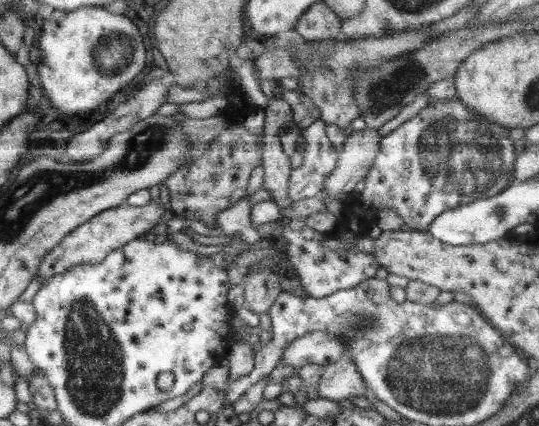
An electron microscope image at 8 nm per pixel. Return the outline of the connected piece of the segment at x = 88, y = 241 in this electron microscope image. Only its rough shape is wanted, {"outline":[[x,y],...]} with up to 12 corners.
{"outline":[[161,199],[94,215],[42,260],[46,285],[159,228]]}

